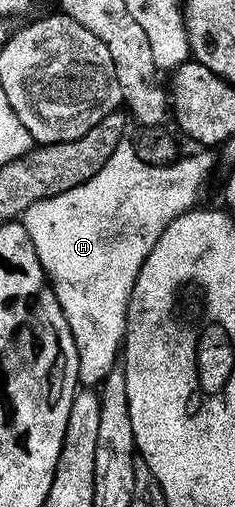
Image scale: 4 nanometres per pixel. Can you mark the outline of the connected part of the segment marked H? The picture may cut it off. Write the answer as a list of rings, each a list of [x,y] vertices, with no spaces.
[[[126,140],[120,145],[118,152],[114,152],[114,156],[110,156],[108,163],[89,182],[65,194],[55,194],[50,200],[42,200],[38,204],[31,206],[24,214],[22,221],[25,228],[30,232],[30,240],[34,240],[34,248],[38,252],[38,260],[42,264],[49,282],[52,283],[52,289],[56,292],[56,299],[60,301],[62,312],[70,324],[70,332],[74,332],[74,340],[78,344],[78,356],[80,357],[80,381],[85,387],[103,387],[104,382],[110,376],[110,372],[117,369],[118,359],[121,357],[124,344],[124,329],[128,326],[128,305],[130,304],[130,296],[132,295],[134,284],[138,280],[138,276],[142,272],[150,252],[154,252],[158,240],[166,232],[168,225],[174,219],[181,218],[182,215],[187,214],[188,211],[197,209],[199,202],[196,201],[199,200],[200,193],[204,190],[204,185],[211,180],[212,173],[216,170],[216,158],[212,155],[215,153],[196,153],[200,154],[194,155],[193,158],[181,157],[179,160],[169,162],[163,166],[151,166],[141,160],[136,154],[135,145]]]

